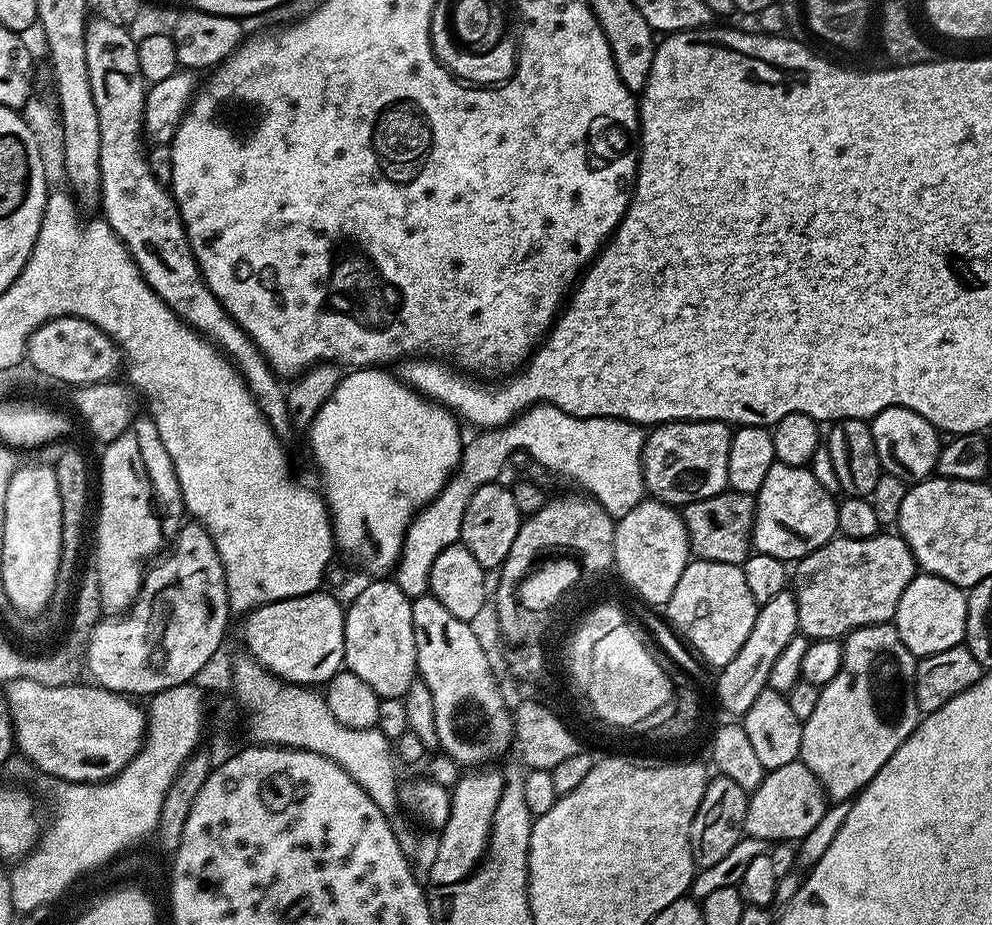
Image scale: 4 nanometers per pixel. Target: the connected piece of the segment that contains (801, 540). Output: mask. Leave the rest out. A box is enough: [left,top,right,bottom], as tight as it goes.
[752,462,838,562]

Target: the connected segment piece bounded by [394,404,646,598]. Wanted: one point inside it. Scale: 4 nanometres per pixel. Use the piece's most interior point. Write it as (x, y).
(604, 455)

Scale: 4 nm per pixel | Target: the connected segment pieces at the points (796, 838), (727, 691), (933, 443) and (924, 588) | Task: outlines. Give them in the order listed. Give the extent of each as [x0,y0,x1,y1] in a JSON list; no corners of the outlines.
[[744,760,828,842],[716,590,800,718],[870,408,942,482],[894,574,967,658]]

